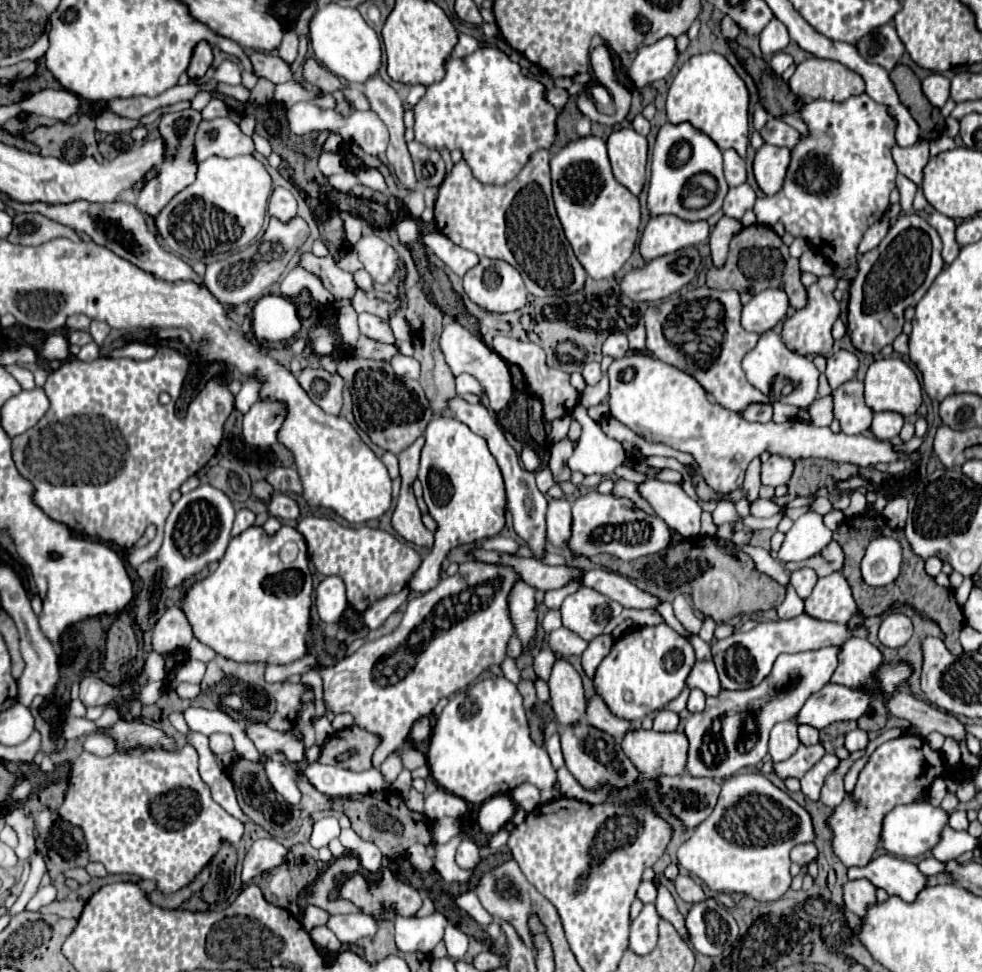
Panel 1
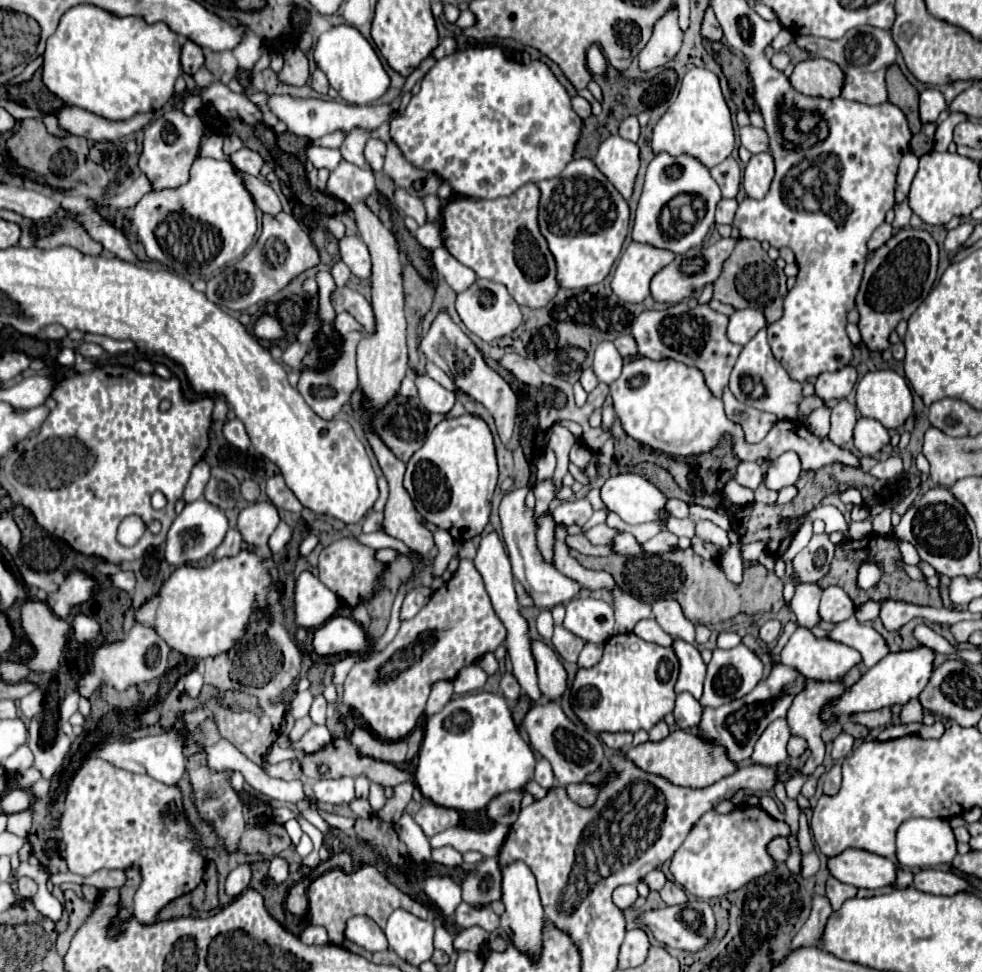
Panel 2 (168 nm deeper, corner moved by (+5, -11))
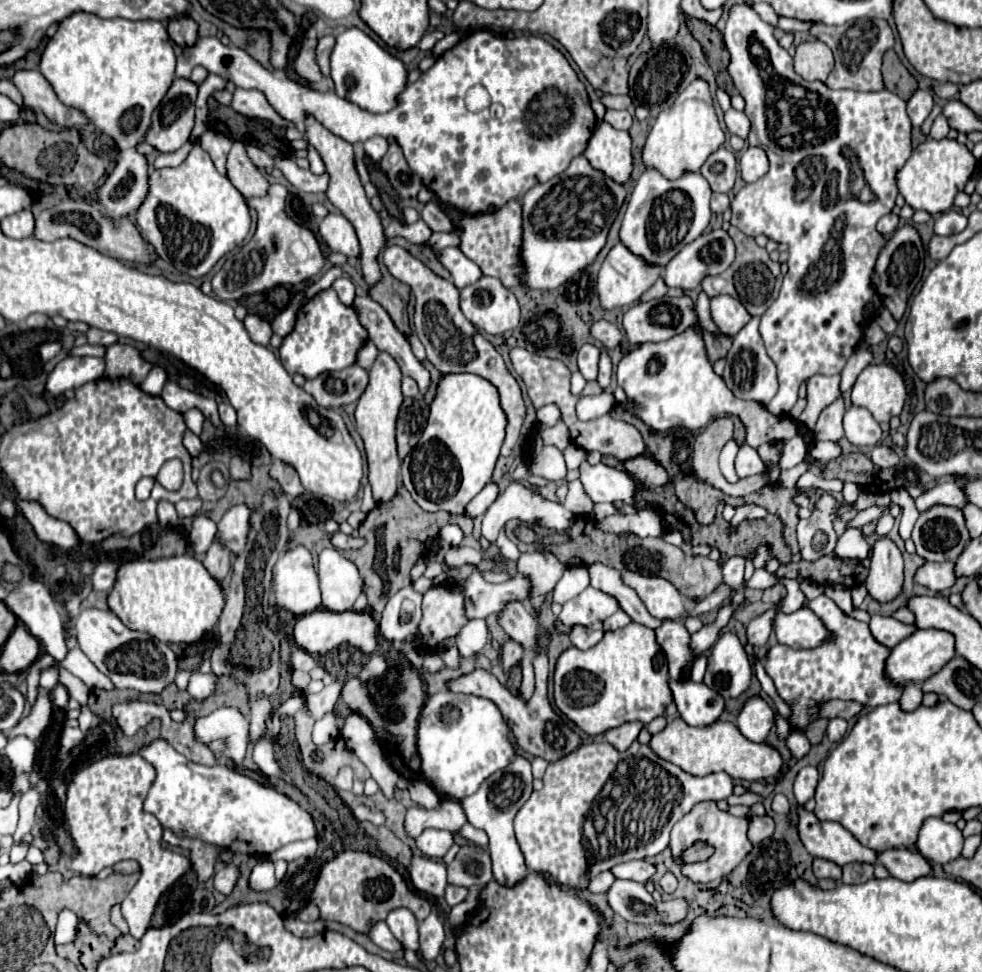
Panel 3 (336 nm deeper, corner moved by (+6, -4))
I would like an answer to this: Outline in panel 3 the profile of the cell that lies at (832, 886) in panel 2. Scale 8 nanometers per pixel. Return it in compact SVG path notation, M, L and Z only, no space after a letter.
M813 858L813 874L817 878L841 878L841 868L831 862L831 860L823 860L823 858Z

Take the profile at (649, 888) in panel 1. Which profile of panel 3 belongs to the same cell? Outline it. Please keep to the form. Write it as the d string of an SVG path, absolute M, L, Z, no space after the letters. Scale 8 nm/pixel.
M601 872L601 874L597 874L595 878L589 880L587 888L589 888L591 892L607 892L609 886L613 884L613 880L615 880L615 876L613 876L611 872Z

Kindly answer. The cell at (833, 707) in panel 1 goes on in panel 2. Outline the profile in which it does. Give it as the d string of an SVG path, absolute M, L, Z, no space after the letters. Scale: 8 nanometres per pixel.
M920 647L920 649L912 649L912 651L900 651L900 653L888 653L880 663L866 669L854 685L846 687L840 697L828 701L820 709L820 719L828 725L840 717L876 711L876 709L898 705L898 703L904 705L910 699L916 699L928 683L928 677L932 673L932 659L934 659L934 655L932 655L932 649L928 649L928 647Z

